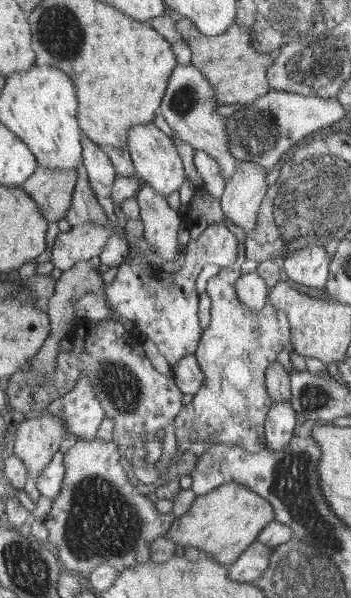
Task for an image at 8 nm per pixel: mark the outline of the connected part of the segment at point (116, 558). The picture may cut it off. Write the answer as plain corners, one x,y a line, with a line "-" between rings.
79,437
64,454
67,470
62,493
54,499
46,521
47,541
59,556
64,568
81,573
87,578
90,578
94,568
104,564
122,571
135,564
149,562
149,544
166,533
165,520
163,516
159,516
155,503
147,495
141,494
129,479
127,469
121,461
121,448
113,441
103,441
99,437
93,440

